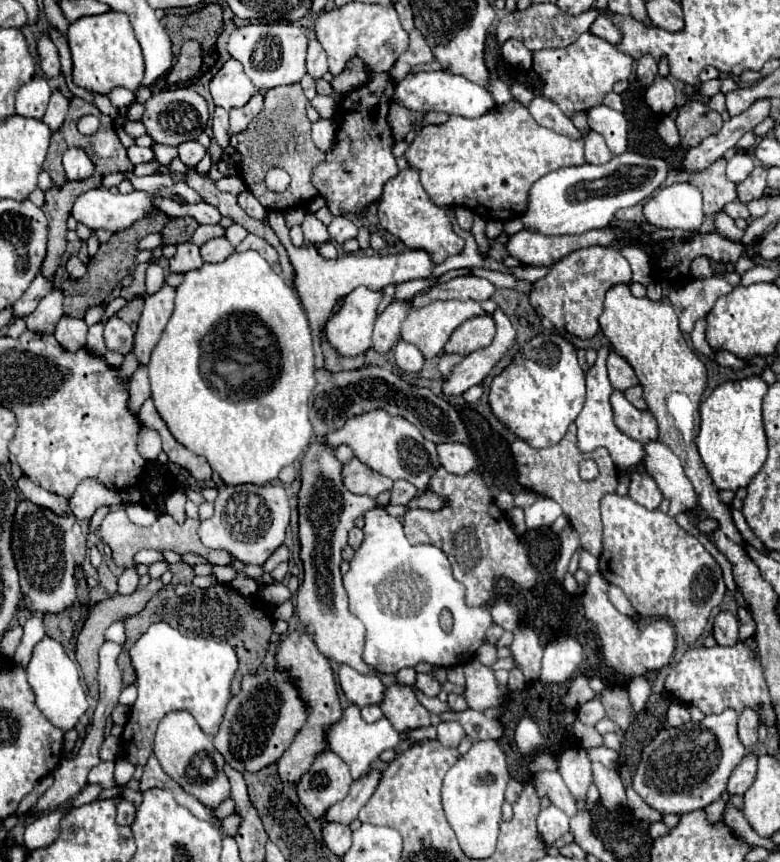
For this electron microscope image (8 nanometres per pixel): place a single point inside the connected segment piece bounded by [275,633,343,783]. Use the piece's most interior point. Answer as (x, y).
(308, 670)

